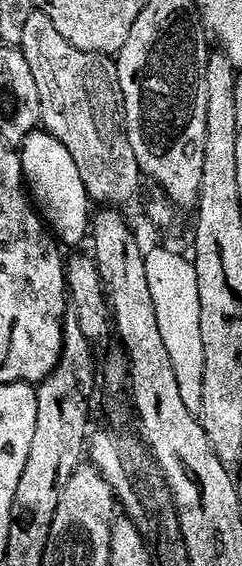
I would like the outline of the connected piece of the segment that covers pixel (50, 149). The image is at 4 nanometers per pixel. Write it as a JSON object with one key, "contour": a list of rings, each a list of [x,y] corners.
{"contour":[[[37,128],[31,134],[27,134],[21,146],[24,147],[19,147],[18,153],[26,189],[40,217],[51,227],[55,237],[65,247],[83,247],[80,245],[83,242],[85,245],[90,234],[90,199],[86,192],[86,184],[82,184],[82,175],[78,173],[78,166],[74,164],[74,156],[66,152],[62,140],[58,140],[43,128]]]}

